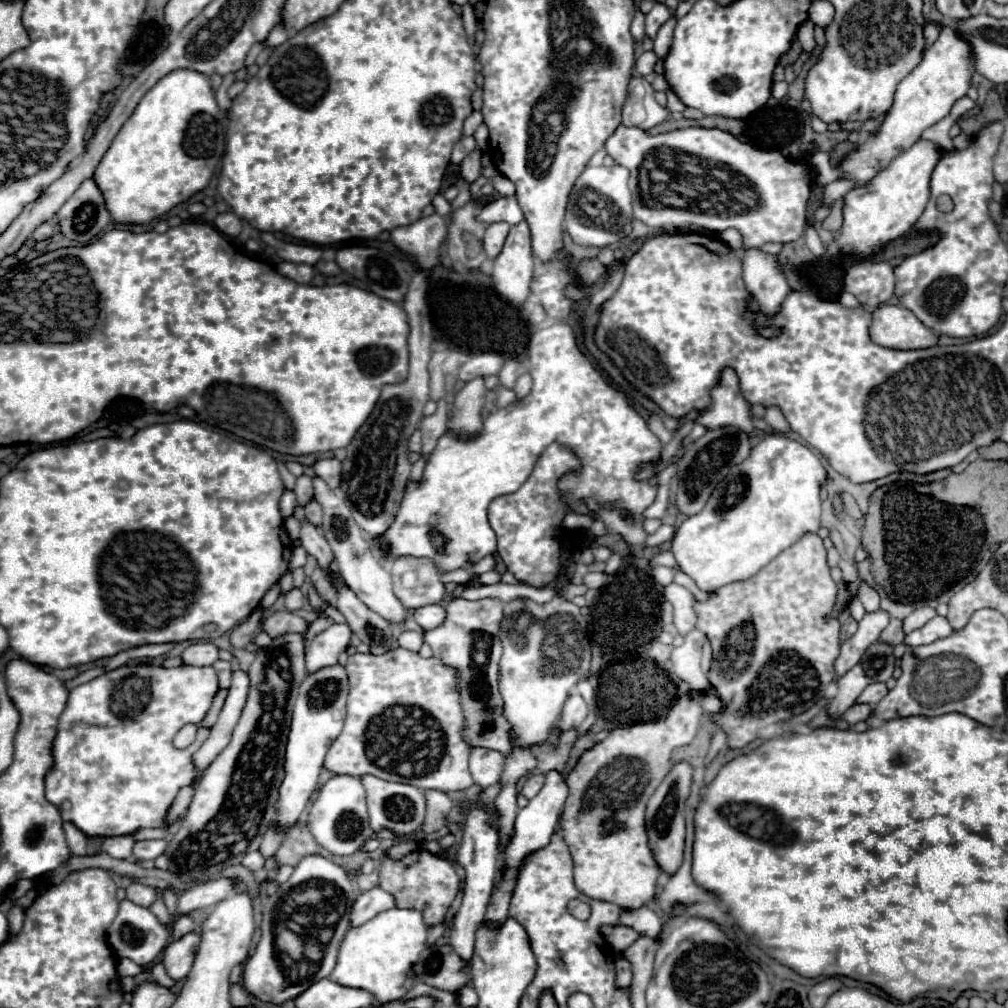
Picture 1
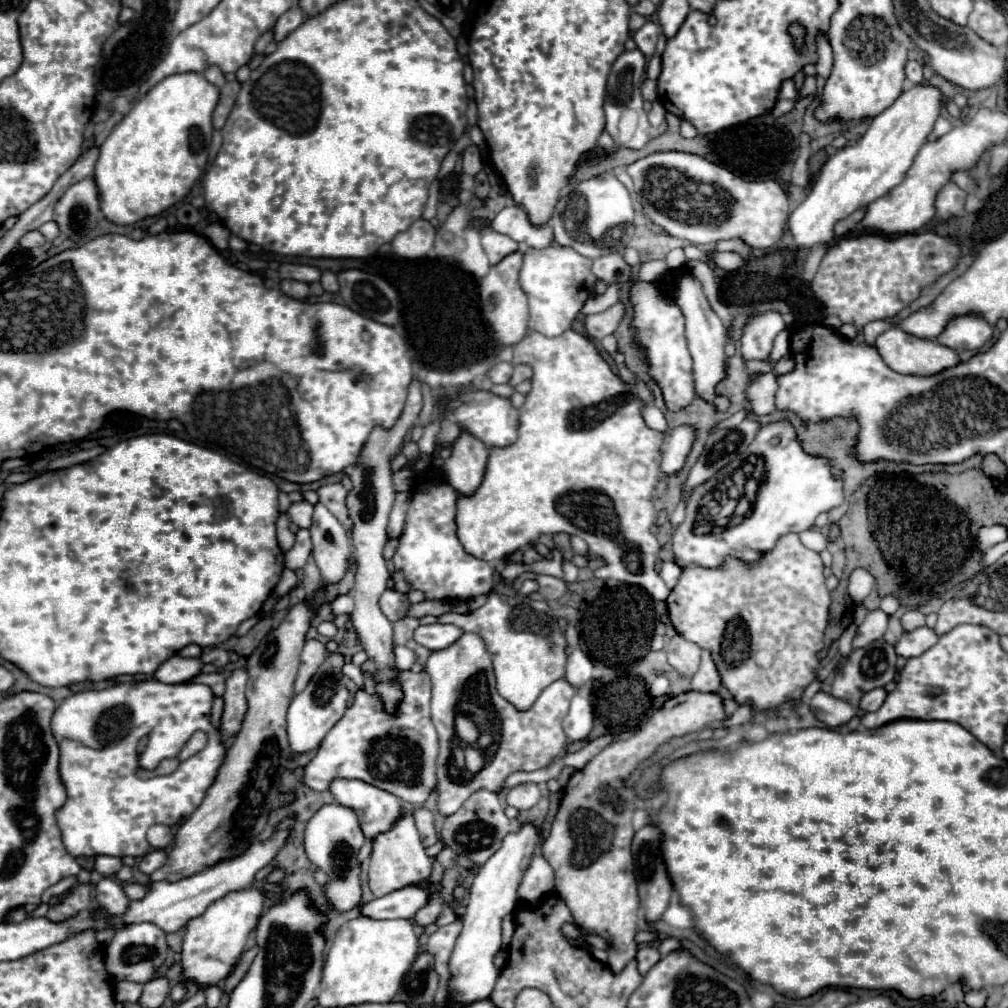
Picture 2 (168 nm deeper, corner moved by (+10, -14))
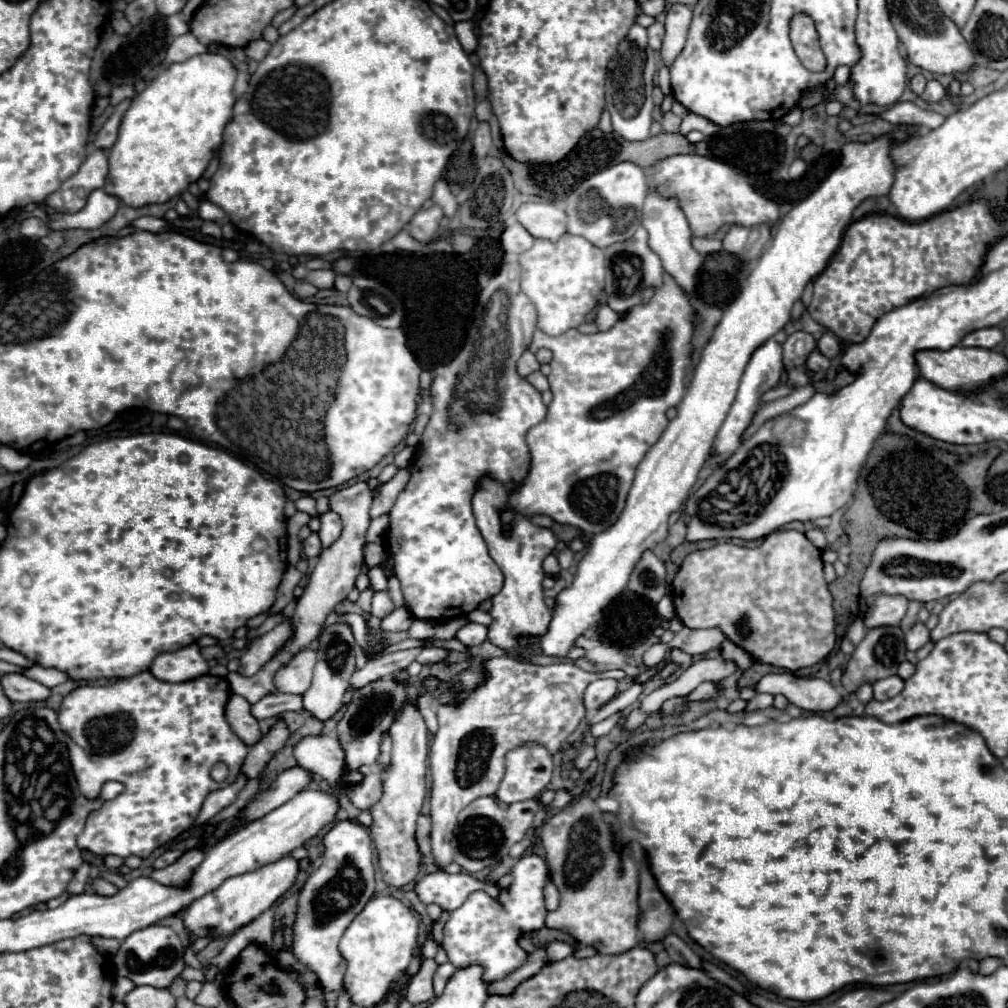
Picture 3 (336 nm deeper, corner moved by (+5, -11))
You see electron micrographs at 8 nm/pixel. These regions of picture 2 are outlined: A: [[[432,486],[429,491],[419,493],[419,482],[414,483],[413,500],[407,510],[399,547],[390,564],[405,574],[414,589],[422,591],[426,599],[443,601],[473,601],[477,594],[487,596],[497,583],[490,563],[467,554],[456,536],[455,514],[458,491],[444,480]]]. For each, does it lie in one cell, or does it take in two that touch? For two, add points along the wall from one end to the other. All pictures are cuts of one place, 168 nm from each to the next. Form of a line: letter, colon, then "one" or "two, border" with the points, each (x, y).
A: one

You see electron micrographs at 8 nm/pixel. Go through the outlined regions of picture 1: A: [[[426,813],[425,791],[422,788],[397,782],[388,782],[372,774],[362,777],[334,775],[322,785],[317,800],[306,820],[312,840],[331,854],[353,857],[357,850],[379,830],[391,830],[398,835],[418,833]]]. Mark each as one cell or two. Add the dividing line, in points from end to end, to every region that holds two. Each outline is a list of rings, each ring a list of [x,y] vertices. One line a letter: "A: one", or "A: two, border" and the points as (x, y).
A: two, border (361, 777), (360, 782), (365, 791), (368, 824), (375, 832)

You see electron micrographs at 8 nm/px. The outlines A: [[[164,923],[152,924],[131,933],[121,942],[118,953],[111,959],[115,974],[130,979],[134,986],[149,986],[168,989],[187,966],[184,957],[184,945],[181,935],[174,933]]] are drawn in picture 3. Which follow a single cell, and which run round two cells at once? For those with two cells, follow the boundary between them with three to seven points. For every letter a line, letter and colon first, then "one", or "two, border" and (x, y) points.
A: one

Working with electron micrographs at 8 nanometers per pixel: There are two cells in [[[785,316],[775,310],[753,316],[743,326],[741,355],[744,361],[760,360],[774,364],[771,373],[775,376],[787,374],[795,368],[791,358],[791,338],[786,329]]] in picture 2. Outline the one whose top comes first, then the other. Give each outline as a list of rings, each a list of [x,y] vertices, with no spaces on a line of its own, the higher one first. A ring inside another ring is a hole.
[[[767,310],[763,314],[753,316],[743,326],[741,334],[741,355],[744,361],[767,361],[773,349],[774,338],[786,328],[785,316],[775,310]]]
[[[785,328],[774,338],[773,349],[771,349],[767,361],[774,364],[771,373],[775,376],[787,374],[795,368],[795,362],[791,358],[790,336],[789,330]]]

